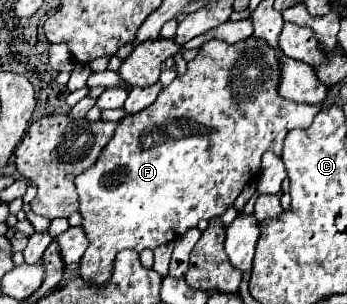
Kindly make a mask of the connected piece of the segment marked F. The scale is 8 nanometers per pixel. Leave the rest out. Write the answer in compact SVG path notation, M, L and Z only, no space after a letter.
M248 38L244 42L238 42L238 44L228 44L224 40L208 40L198 56L188 62L188 70L180 76L174 78L174 82L166 88L162 88L160 96L156 98L156 102L152 106L148 106L144 112L138 112L136 116L124 116L120 122L118 122L118 128L112 136L112 140L106 144L106 148L102 148L96 164L92 164L92 168L84 170L78 178L76 178L76 190L78 190L78 204L80 204L80 214L82 214L82 228L84 228L84 234L88 236L88 248L80 260L80 278L90 282L90 284L96 284L98 288L102 288L108 280L110 280L110 274L112 274L112 264L114 264L114 258L120 250L136 250L136 252L142 252L144 248L158 248L162 244L168 244L176 238L180 238L188 228L194 228L198 224L198 220L206 218L214 218L214 216L222 216L226 212L226 208L238 198L238 194L242 192L242 188L252 180L256 178L258 170L260 170L260 158L264 152L274 152L276 156L282 154L282 142L288 134L288 130L292 128L308 128L314 120L314 116L322 109L322 105L307 105L296 104L292 100L284 100L276 86L278 86L278 60L272 52L272 48L268 48L262 40L256 40L256 38Z

